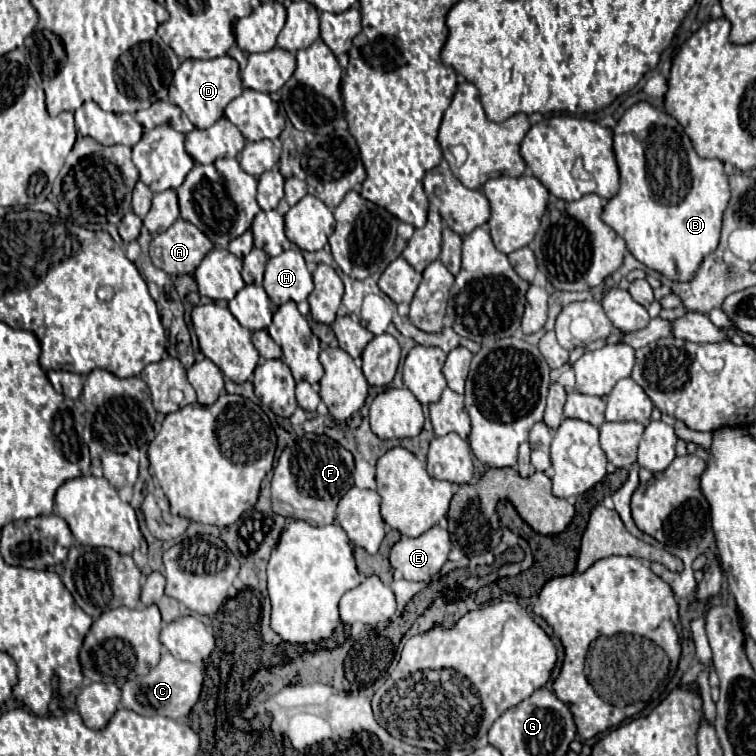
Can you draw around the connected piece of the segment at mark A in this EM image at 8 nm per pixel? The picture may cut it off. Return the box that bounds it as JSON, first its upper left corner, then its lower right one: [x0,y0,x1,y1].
[149,218,213,276]

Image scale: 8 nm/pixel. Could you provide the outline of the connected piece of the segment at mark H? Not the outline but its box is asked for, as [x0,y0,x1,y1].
[263,250,313,306]

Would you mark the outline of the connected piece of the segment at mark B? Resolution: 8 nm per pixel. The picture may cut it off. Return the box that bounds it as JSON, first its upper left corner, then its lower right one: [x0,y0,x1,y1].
[601,102,729,280]

